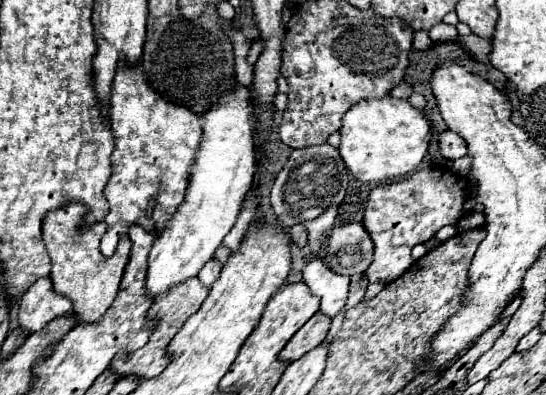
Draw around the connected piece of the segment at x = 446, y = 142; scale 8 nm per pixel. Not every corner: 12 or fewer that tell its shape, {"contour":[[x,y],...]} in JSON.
{"contour":[[445,130],[439,138],[443,158],[467,154],[465,140]]}

